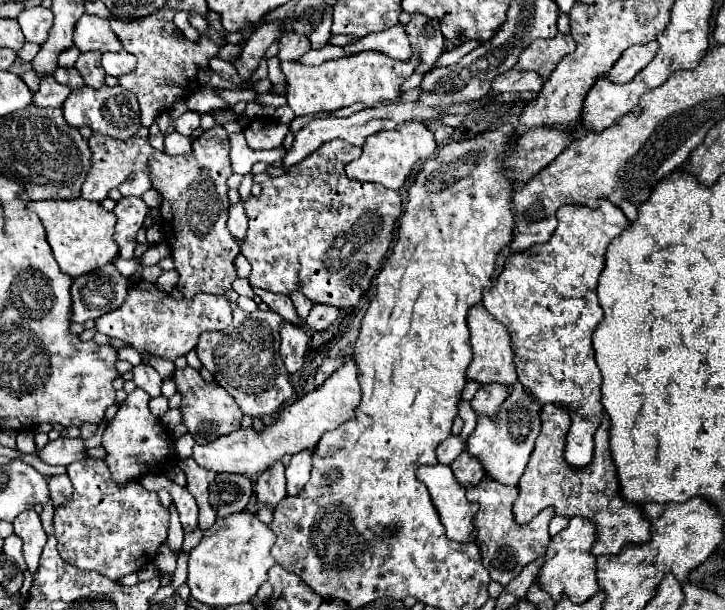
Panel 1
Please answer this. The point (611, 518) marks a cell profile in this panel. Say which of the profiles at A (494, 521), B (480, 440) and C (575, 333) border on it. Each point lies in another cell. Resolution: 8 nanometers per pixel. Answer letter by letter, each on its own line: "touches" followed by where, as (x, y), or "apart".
A: touches (533, 516)
B: touches (533, 448)
C: touches (566, 436)

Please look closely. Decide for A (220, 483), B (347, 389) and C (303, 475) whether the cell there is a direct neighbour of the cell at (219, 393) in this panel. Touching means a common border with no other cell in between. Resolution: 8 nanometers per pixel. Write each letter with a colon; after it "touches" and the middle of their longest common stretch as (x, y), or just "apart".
A: apart
B: touches (218, 437)
C: apart

